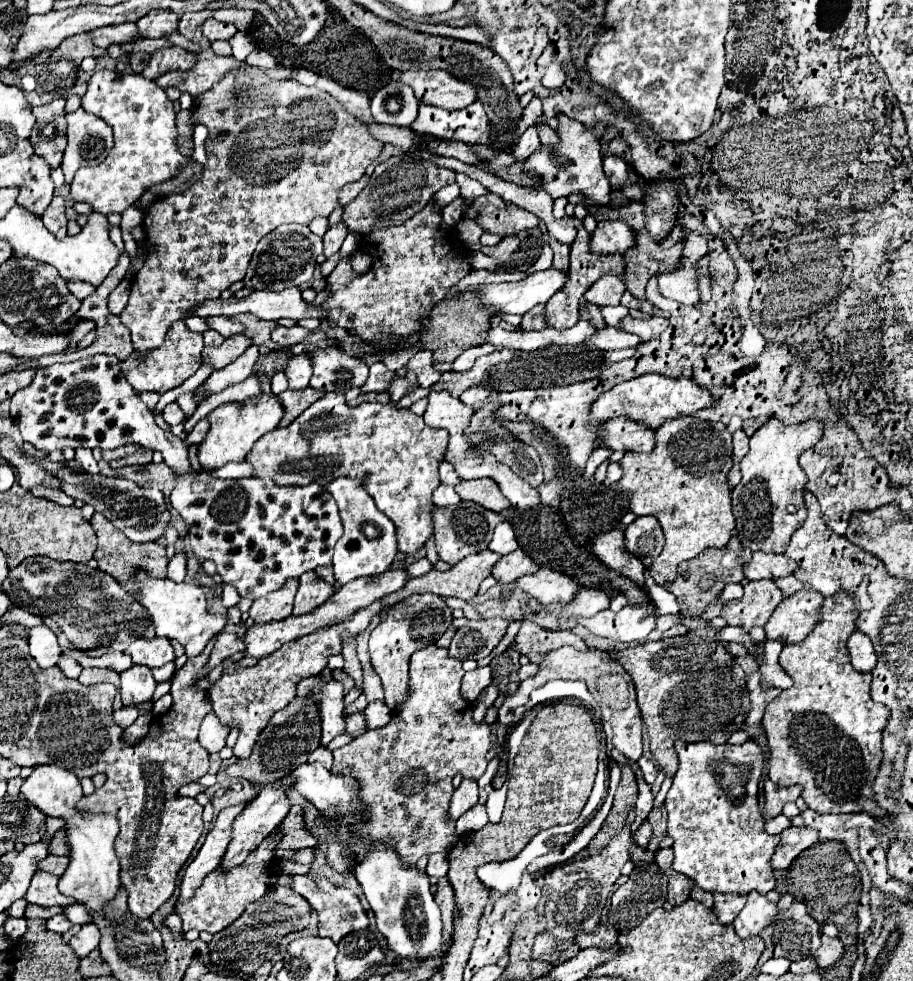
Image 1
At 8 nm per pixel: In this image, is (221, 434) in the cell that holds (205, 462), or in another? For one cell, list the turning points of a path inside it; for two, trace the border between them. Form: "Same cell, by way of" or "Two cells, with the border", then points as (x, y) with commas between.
Same cell, by way of (217, 452)

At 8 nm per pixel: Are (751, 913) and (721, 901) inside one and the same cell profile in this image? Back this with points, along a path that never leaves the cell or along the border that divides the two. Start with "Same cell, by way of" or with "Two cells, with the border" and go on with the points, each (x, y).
Two cells, with the border (732, 925), (732, 922), (736, 919), (738, 912), (740, 912), (740, 910), (742, 910), (742, 908), (746, 905), (747, 895)

